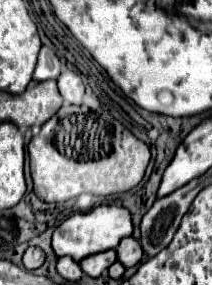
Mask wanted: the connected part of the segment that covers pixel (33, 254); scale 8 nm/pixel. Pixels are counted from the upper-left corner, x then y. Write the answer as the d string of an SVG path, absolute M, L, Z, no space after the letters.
M27 247L27 251L23 253L23 265L25 269L37 269L41 267L45 261L45 253L39 247Z

